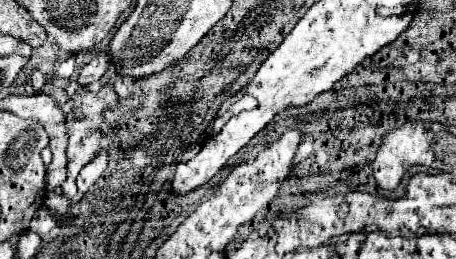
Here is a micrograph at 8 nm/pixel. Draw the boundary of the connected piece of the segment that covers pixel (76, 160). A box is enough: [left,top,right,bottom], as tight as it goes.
[59,83,117,185]

